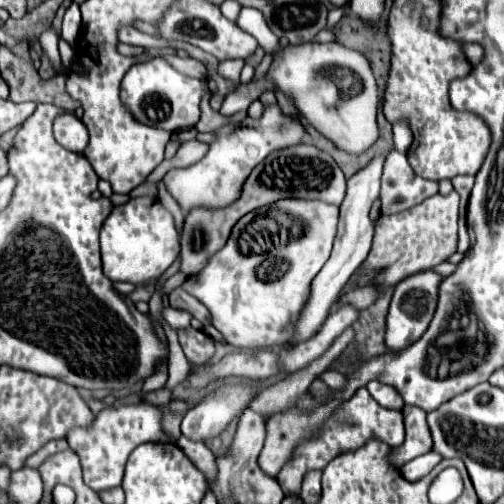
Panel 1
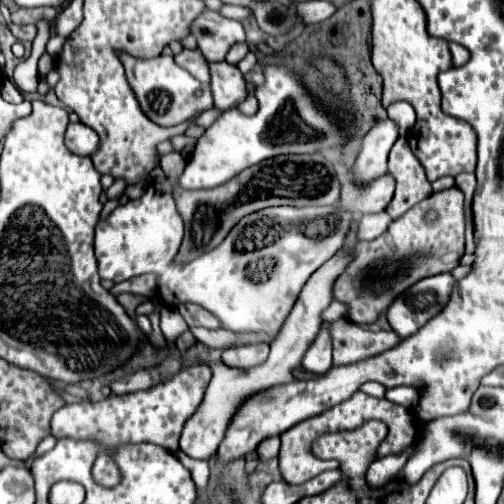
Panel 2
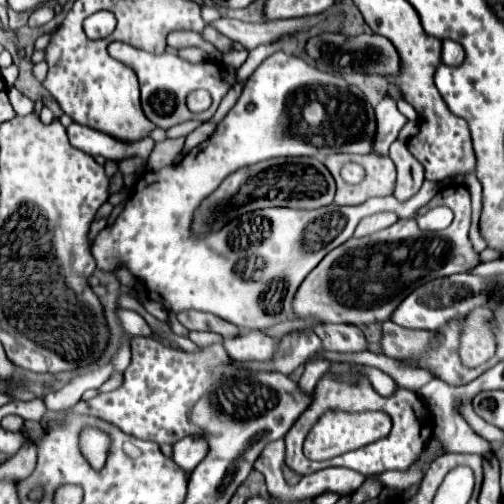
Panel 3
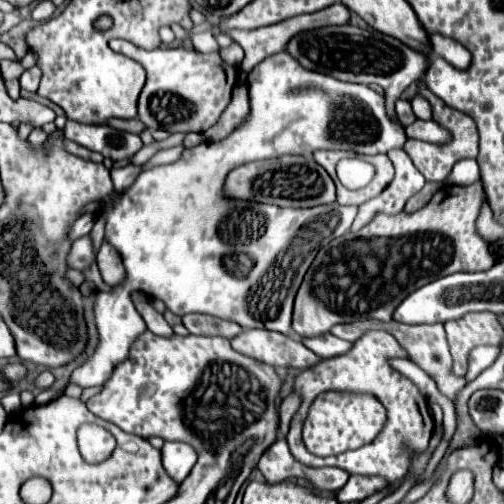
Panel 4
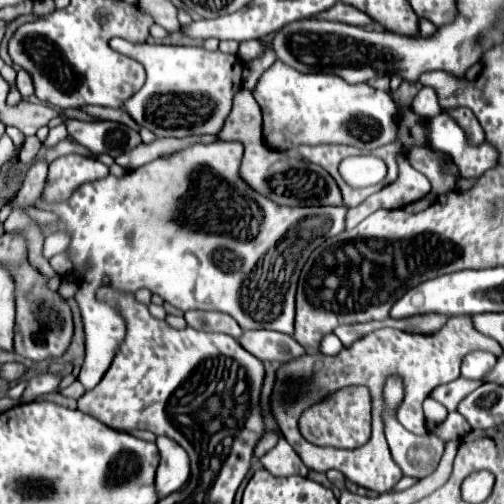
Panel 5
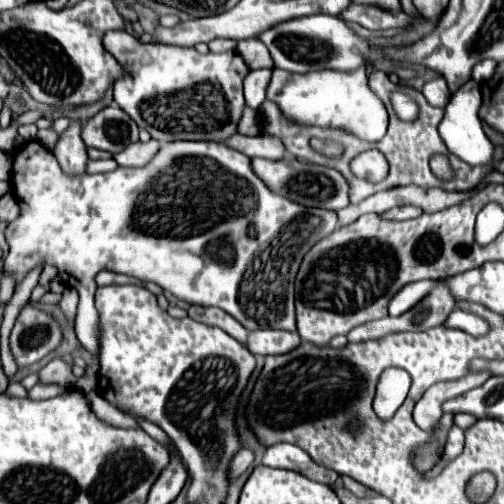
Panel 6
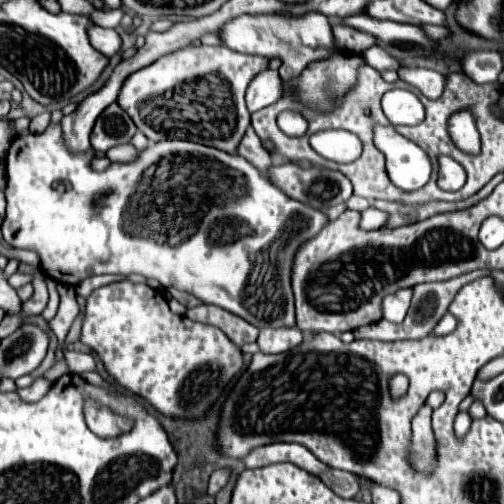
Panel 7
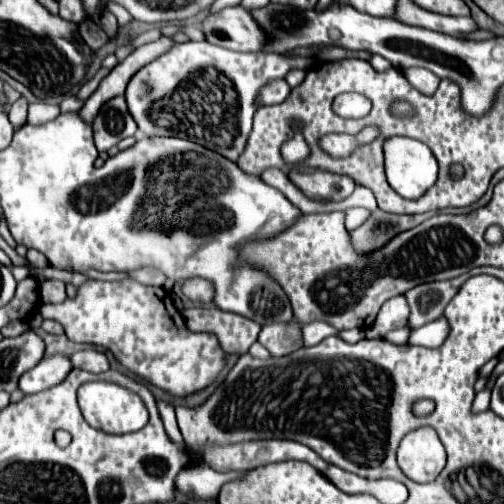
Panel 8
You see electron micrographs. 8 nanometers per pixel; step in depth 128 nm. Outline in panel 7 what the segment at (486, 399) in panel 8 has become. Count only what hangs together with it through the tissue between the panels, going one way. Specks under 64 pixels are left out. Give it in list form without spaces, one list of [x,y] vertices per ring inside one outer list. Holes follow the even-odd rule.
[[[464,410],[464,412],[460,412],[460,414],[456,416],[454,430],[456,430],[456,436],[458,436],[458,438],[462,438],[462,436],[468,432],[468,428],[470,428],[470,422],[472,422],[472,418],[470,418],[468,410]]]

